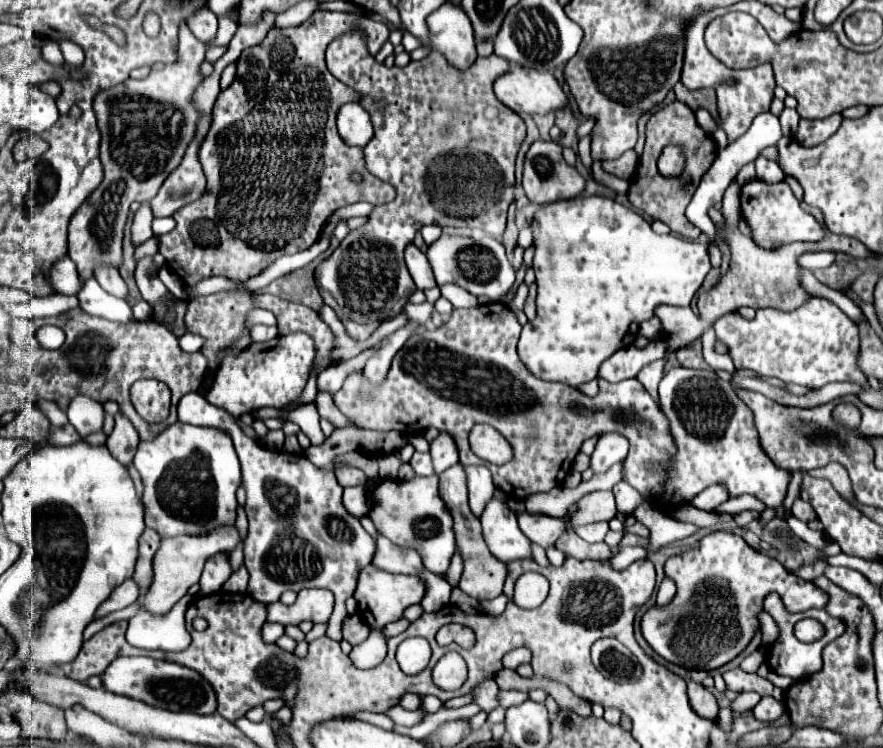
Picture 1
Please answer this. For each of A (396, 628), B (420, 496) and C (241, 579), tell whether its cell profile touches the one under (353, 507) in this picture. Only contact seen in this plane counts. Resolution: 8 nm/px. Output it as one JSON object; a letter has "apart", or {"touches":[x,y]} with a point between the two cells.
{"A":"apart","B":{"touches":[370,500]},"C":"apart"}

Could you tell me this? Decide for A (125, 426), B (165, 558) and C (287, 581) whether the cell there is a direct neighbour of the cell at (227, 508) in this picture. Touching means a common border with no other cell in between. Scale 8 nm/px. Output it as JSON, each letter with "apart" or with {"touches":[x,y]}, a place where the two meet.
{"A":{"touches":[135,451]},"B":{"touches":[197,536]},"C":{"touches":[223,432]}}

